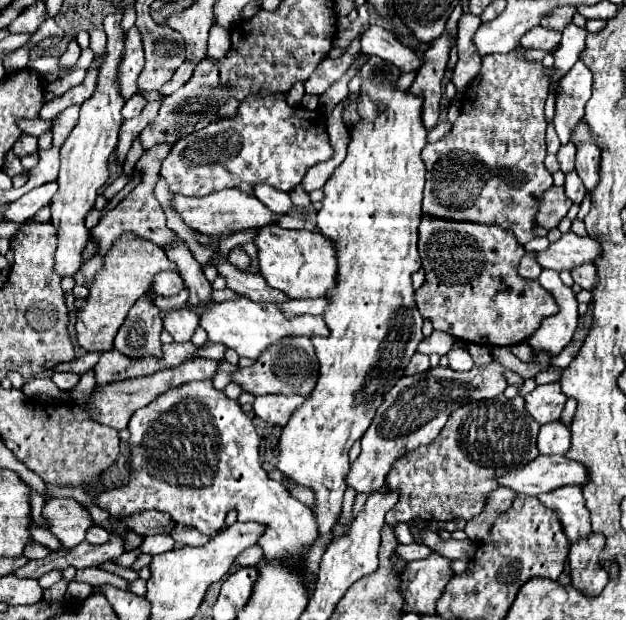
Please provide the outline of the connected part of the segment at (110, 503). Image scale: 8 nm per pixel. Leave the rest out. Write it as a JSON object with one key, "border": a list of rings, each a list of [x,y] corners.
{"border":[[[211,380],[187,382],[167,390],[147,408],[135,410],[129,420],[129,432],[129,484],[103,492],[95,498],[95,502],[111,516],[127,516],[141,510],[161,510],[169,512],[177,524],[197,528],[203,534],[213,537],[217,534],[216,531],[224,528],[225,516],[233,508],[239,514],[239,522],[261,522],[267,526],[265,538],[259,540],[259,546],[263,548],[265,558],[271,564],[285,564],[305,572],[305,554],[319,538],[315,514],[311,514],[311,510],[303,502],[293,498],[283,484],[271,480],[263,470],[259,460],[259,436],[251,418],[241,410],[241,404],[237,400],[227,398],[225,392],[217,390]]]}

